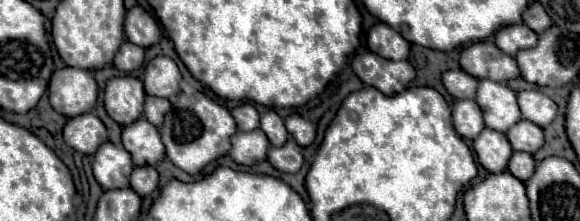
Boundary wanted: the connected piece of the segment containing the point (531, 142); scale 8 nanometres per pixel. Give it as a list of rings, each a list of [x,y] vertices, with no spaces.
[[[519,120],[507,132],[507,140],[511,142],[513,150],[535,154],[543,146],[543,130],[529,120]]]

